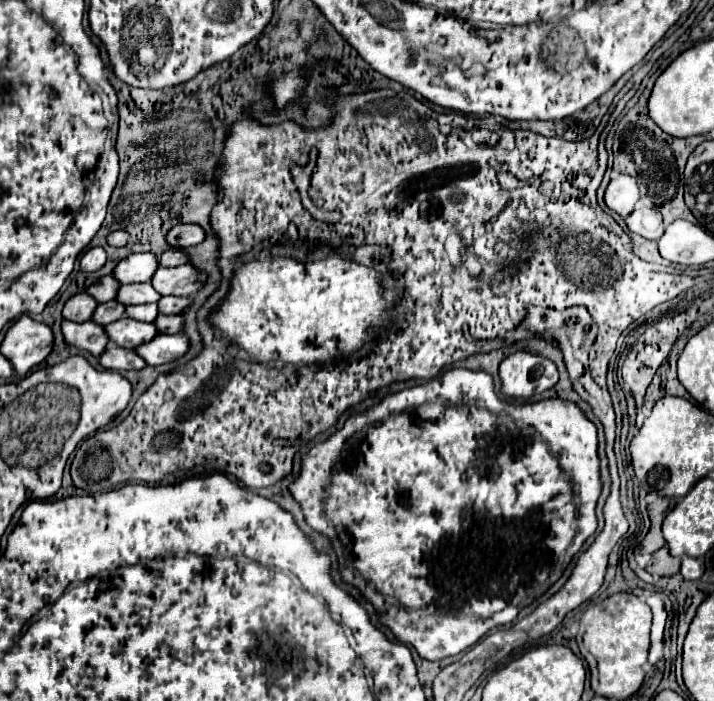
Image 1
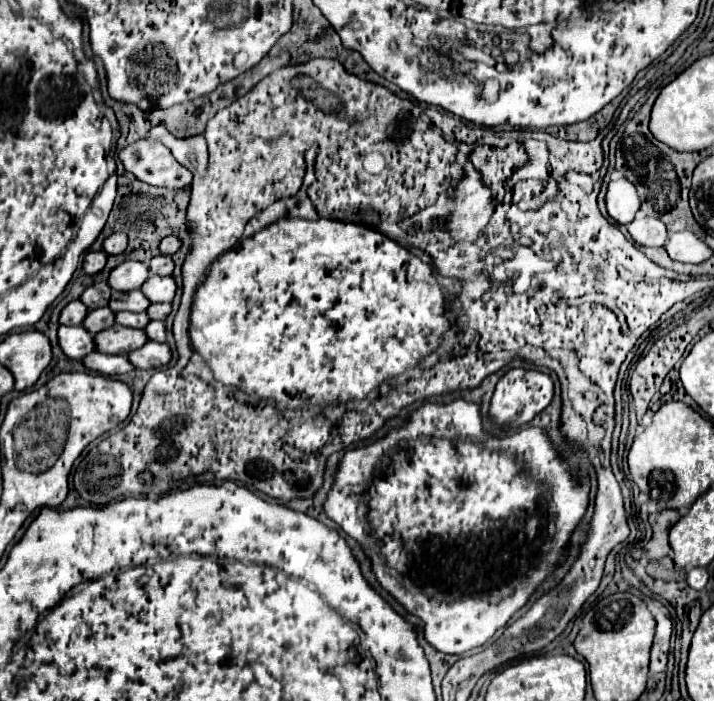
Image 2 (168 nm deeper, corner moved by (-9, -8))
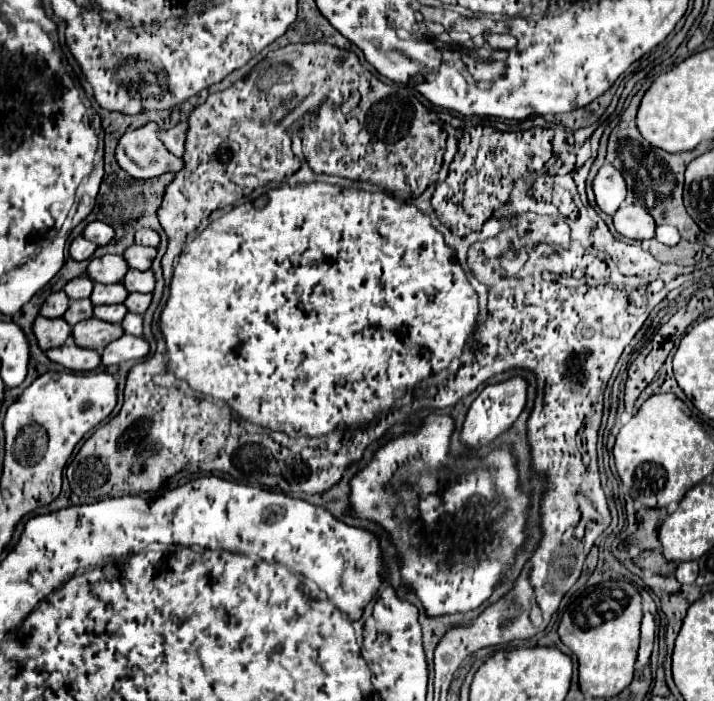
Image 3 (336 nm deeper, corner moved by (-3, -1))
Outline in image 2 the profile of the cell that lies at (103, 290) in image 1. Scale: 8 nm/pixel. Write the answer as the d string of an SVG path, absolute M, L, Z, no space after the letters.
M97 282L93 286L89 286L83 294L81 294L81 302L89 308L89 310L95 310L95 308L103 308L109 304L109 296L111 296L111 288L107 282Z

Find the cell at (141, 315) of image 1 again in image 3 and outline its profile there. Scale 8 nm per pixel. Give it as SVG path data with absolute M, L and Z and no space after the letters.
M99 305L95 307L95 317L103 319L103 321L111 321L111 323L119 323L127 313L125 305Z

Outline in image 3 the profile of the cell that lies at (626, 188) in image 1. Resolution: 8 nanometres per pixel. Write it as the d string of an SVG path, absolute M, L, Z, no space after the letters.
M609 163L597 171L593 179L593 191L595 191L595 201L599 209L607 215L613 215L627 195L623 175Z

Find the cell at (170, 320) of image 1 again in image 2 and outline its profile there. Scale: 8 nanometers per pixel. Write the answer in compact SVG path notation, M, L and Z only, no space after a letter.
M151 322L147 328L145 328L149 340L155 340L155 342L165 342L167 340L167 328L165 328L165 322Z

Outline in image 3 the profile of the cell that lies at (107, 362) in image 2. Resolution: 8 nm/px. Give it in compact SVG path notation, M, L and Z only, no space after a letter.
M65 343L59 349L49 349L45 355L53 361L59 363L71 371L93 371L101 365L101 355L93 349L83 349L75 343Z

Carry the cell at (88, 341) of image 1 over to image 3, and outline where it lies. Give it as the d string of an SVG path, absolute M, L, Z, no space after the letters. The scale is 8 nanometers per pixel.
M37 317L33 321L33 335L37 339L37 345L47 351L53 347L61 347L71 337L71 327L65 319Z

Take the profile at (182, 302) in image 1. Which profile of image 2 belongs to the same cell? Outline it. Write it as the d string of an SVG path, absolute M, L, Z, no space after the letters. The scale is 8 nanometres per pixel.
M151 304L147 314L151 320L165 320L171 314L171 304Z

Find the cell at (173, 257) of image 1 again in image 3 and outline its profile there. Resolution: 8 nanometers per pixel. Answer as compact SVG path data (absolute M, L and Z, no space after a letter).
M131 245L125 249L123 257L127 261L127 265L131 269L139 269L139 271L147 271L151 267L151 261L155 257L155 249L153 247L143 247L143 245Z

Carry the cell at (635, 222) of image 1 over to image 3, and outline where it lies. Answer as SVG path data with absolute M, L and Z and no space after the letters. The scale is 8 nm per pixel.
M621 205L613 215L613 225L627 239L653 239L655 221L641 205Z

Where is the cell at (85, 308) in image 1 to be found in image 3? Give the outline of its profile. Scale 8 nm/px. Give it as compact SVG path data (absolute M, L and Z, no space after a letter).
M55 291L45 299L45 303L39 309L39 315L43 315L43 317L63 317L67 307L69 307L69 297L63 291Z

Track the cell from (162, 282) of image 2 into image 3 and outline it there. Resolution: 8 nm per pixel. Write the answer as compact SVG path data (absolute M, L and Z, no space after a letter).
M129 269L127 275L123 277L123 285L129 293L133 291L139 291L139 293L151 293L153 287L155 287L155 279L153 279L153 273L151 271L135 271L135 269Z

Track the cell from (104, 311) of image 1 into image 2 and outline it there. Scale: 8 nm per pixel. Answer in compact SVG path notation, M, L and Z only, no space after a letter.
M97 308L97 310L91 310L87 314L87 318L83 320L83 326L91 332L91 334L97 334L109 326L115 324L115 312L111 308Z

